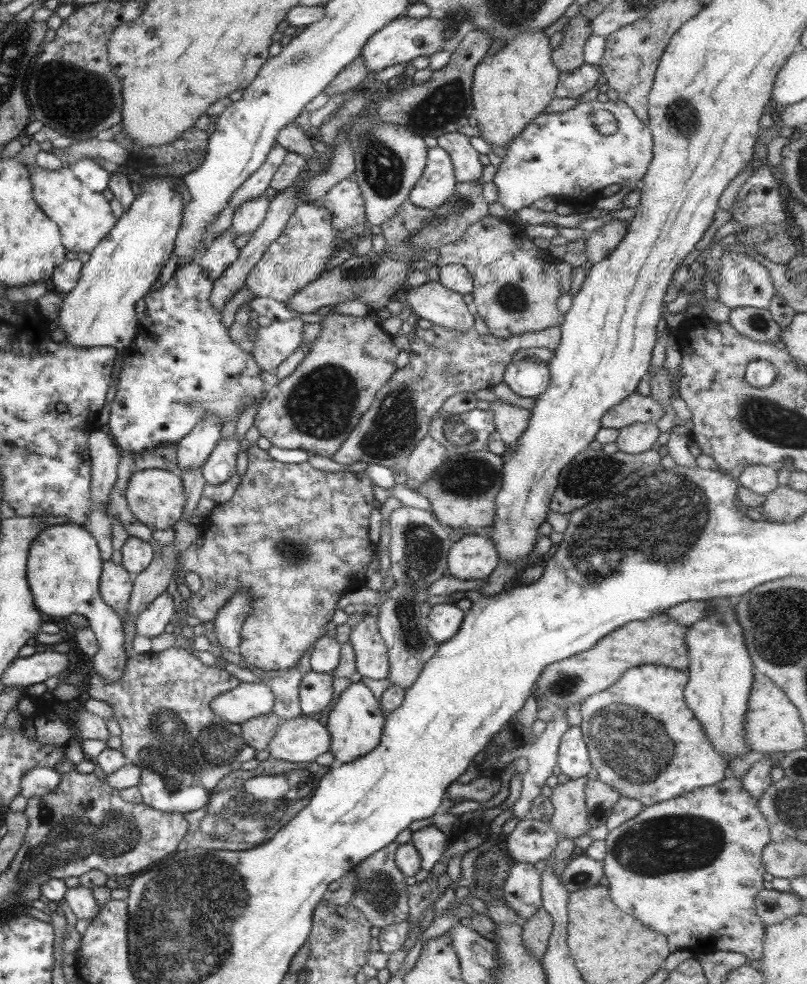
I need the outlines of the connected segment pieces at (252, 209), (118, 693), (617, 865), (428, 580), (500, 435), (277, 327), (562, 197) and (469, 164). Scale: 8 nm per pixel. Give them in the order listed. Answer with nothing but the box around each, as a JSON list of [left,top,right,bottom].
[[232,194,271,236],[80,646,255,813],[603,775,771,960],[378,505,453,691],[490,399,531,449],[250,319,303,372],[492,99,653,214],[437,131,484,183]]

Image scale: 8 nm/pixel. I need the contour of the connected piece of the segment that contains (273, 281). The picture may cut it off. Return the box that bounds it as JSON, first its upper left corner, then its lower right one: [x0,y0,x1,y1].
[245,202,340,302]

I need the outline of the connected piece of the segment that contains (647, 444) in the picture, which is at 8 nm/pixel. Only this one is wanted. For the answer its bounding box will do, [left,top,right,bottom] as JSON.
[616,422,661,454]

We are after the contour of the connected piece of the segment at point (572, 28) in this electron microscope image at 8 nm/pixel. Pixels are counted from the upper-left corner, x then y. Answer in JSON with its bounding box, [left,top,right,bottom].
[551,14,592,72]

